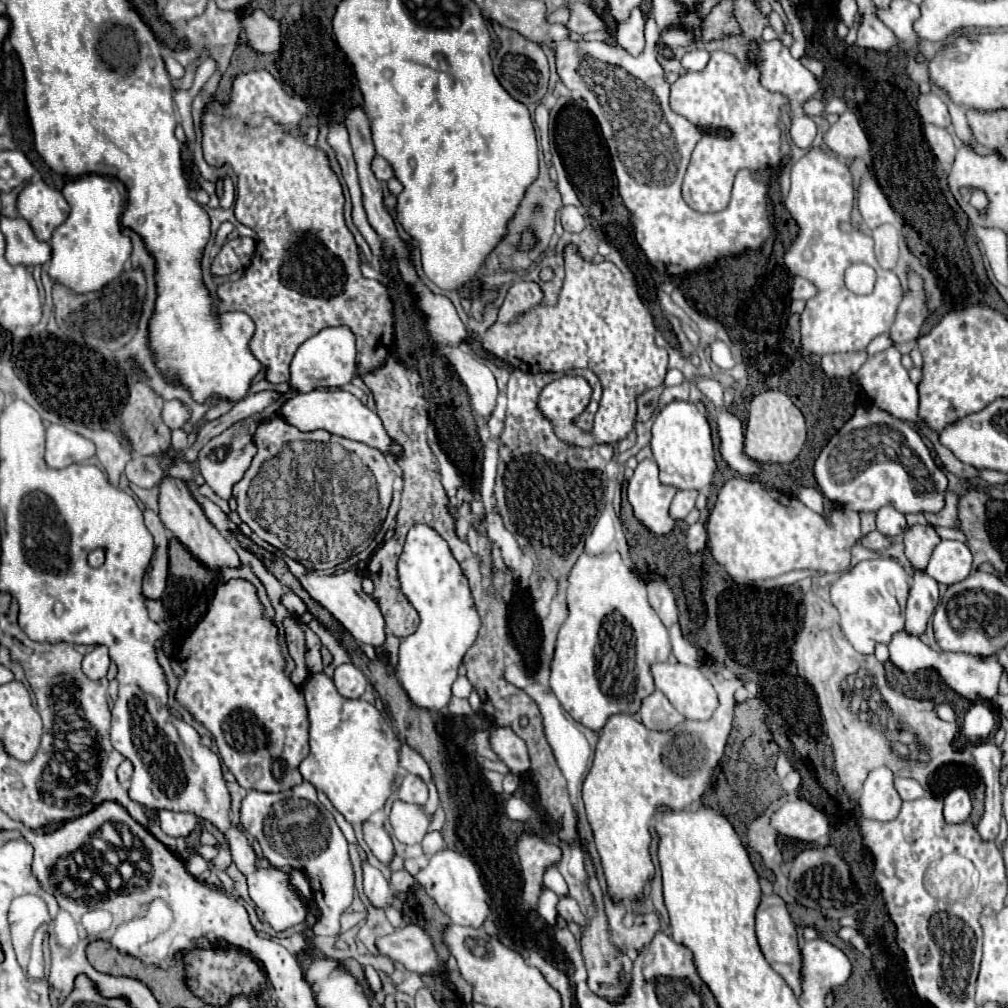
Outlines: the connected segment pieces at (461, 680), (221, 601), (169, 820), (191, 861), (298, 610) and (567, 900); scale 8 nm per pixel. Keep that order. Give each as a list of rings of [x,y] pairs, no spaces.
[[[459,676],[453,684],[453,696],[457,696],[457,698],[469,698],[471,690],[473,690],[473,686],[465,676]]]
[[[233,578],[217,586],[205,616],[183,638],[177,662],[185,670],[185,676],[179,678],[175,700],[185,706],[195,722],[213,734],[219,754],[239,786],[259,792],[283,792],[303,782],[299,764],[309,754],[309,718],[305,698],[301,688],[285,674],[279,628],[265,616],[257,588],[249,580]]]
[[[159,810],[157,816],[159,816],[159,822],[161,822],[161,830],[169,836],[187,836],[197,826],[195,814]]]
[[[194,853],[187,858],[187,871],[200,878],[209,869],[209,862],[200,854]]]
[[[291,591],[285,593],[281,600],[287,608],[293,610],[298,616],[301,616],[307,611],[307,607],[303,600]]]
[[[569,894],[559,896],[557,910],[559,910],[559,914],[561,914],[567,922],[573,920],[573,922],[577,922],[577,924],[583,928],[583,924],[585,924],[585,916],[581,914],[581,910],[579,910],[579,906],[577,906],[577,902],[575,902],[573,896],[569,896]]]

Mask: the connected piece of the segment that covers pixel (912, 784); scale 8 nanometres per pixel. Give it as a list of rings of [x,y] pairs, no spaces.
[[[895,778],[895,788],[903,800],[917,800],[925,794],[923,786],[913,778]]]

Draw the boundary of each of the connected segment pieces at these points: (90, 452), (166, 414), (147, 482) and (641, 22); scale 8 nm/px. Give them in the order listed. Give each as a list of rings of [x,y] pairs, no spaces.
[[[51,424],[47,428],[47,452],[45,460],[51,468],[65,468],[71,464],[79,464],[95,456],[95,444],[69,430],[63,424]]]
[[[169,400],[163,406],[163,420],[171,430],[181,428],[189,420],[189,416],[191,416],[191,410],[181,400]]]
[[[133,454],[125,466],[125,476],[129,478],[129,482],[133,482],[141,488],[151,488],[151,486],[157,486],[165,474],[163,474],[157,458]]]
[[[641,8],[631,10],[629,20],[617,24],[617,44],[623,46],[631,56],[639,56],[645,48],[643,26],[645,26],[645,16]]]

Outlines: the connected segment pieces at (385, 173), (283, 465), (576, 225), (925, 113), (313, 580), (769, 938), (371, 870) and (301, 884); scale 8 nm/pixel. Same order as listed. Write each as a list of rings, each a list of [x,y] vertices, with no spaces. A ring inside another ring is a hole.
[[[377,156],[375,160],[373,160],[373,164],[371,164],[371,168],[373,168],[373,172],[375,172],[375,178],[377,180],[391,180],[395,174],[393,174],[393,168],[391,168],[391,164],[383,158],[383,156]]]
[[[271,418],[269,422],[259,424],[255,432],[255,442],[259,452],[255,454],[243,480],[233,486],[233,498],[237,500],[237,512],[241,520],[255,534],[259,534],[259,538],[283,550],[289,558],[315,570],[331,570],[369,546],[373,536],[381,530],[381,510],[385,520],[393,494],[393,474],[387,472],[385,468],[383,452],[363,442],[329,434],[325,430],[299,432],[295,426],[289,426],[281,418]]]
[[[565,206],[561,212],[561,224],[567,232],[581,232],[589,224],[589,218],[581,214],[575,206]]]
[[[927,92],[927,94],[921,94],[921,96],[919,96],[919,100],[917,100],[917,110],[919,110],[923,122],[935,124],[935,126],[943,126],[943,128],[947,128],[947,126],[951,124],[947,106],[945,106],[943,100],[941,100],[939,96],[935,96],[933,92]]]
[[[355,570],[341,572],[341,574],[329,574],[329,576],[319,576],[319,574],[307,574],[299,578],[303,588],[311,594],[313,600],[317,600],[323,608],[327,608],[339,624],[361,644],[369,644],[373,648],[379,648],[385,644],[385,618],[379,610],[379,604],[371,594],[365,594],[361,588],[361,574]]]
[[[763,896],[761,904],[757,908],[757,920],[755,920],[755,928],[757,928],[757,940],[759,946],[769,962],[769,966],[783,976],[783,980],[791,986],[791,990],[795,992],[795,996],[799,998],[801,984],[803,984],[803,970],[801,970],[801,952],[799,952],[799,944],[797,944],[797,932],[795,932],[795,924],[789,916],[787,904],[777,896]]]
[[[361,860],[361,868],[363,868],[365,894],[371,900],[371,904],[377,908],[387,908],[387,906],[401,908],[401,902],[397,900],[395,892],[391,892],[391,886],[383,878],[383,874],[369,860]]]
[[[293,870],[293,872],[291,872],[291,886],[301,894],[303,902],[307,904],[307,902],[309,902],[309,894],[311,894],[311,886],[309,886],[309,882],[307,882],[307,878],[303,876],[301,870]]]

